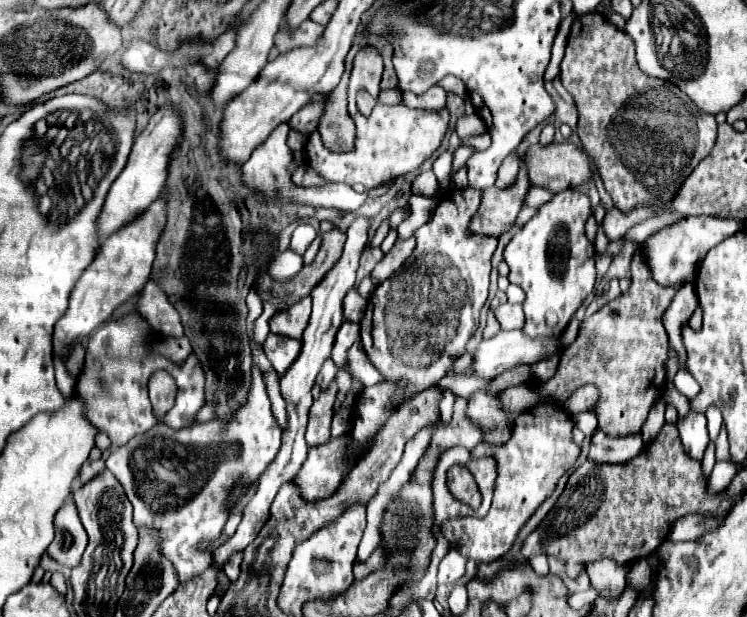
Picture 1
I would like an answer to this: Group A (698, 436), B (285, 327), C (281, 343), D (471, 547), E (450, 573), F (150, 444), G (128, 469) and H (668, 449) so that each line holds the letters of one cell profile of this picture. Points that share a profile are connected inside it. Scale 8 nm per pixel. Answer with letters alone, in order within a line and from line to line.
A
B
C
D
E
F G
H

